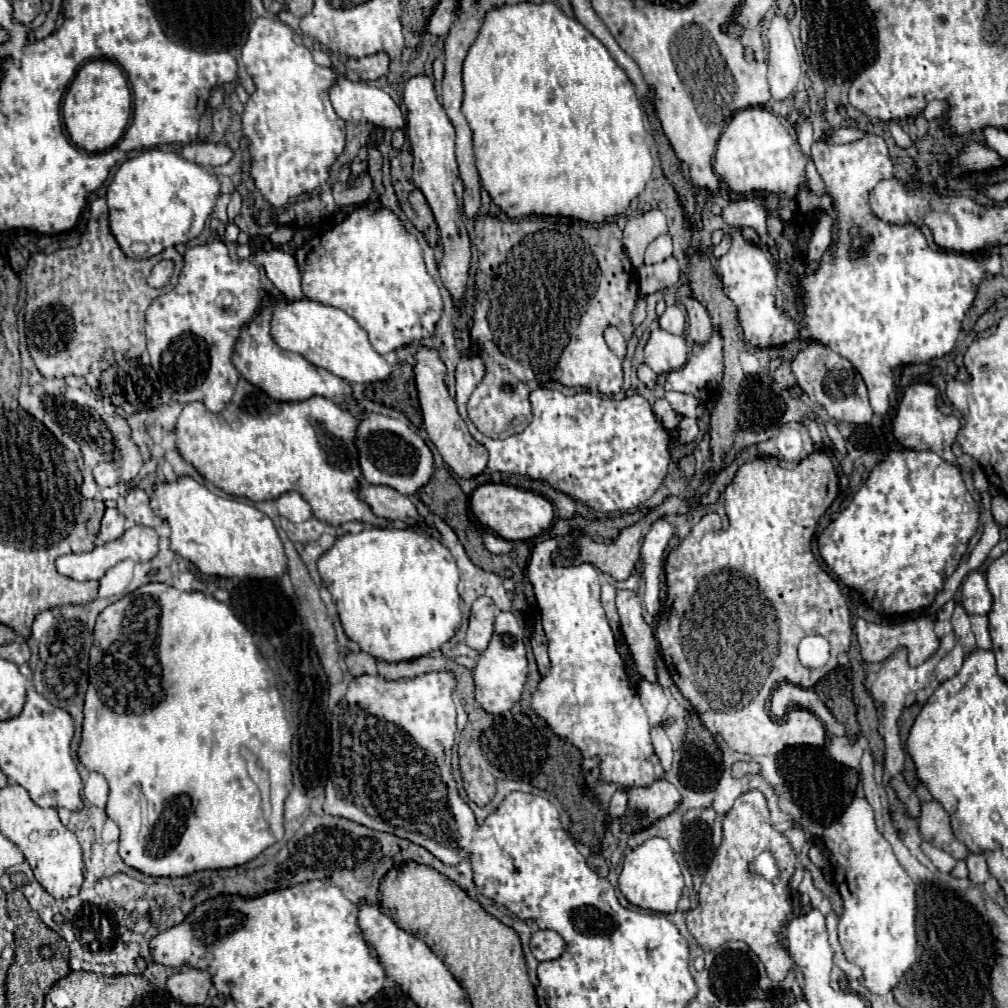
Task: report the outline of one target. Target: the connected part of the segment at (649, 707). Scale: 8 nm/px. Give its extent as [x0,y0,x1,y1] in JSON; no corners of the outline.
[638,678,668,726]

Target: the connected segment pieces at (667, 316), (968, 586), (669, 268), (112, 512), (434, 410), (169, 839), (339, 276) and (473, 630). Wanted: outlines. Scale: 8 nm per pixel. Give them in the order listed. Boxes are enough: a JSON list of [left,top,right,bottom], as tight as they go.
[[658,304,686,334],[962,570,992,614],[637,258,680,296],[98,508,124,544],[414,348,488,480],[78,582,292,878],[296,208,442,354],[466,596,496,652]]

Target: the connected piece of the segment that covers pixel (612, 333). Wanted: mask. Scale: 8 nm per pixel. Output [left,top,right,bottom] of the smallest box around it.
[604,326,626,358]

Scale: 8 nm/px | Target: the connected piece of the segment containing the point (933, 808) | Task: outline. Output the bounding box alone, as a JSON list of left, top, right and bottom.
[920,800,968,860]

